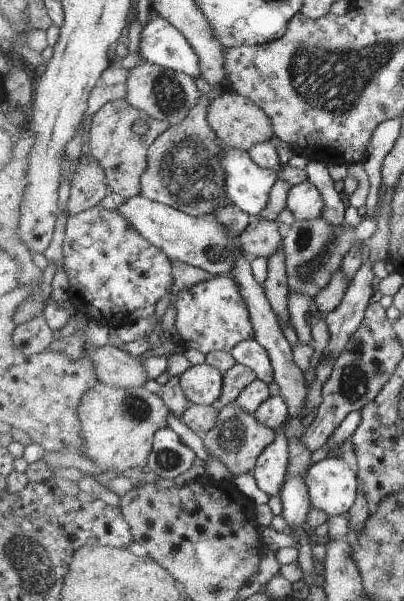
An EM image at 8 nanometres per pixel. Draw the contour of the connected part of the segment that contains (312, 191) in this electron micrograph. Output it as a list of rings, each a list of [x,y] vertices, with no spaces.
[[[306,180],[290,187],[287,208],[294,214],[296,221],[309,221],[321,216],[324,198],[317,186]]]

